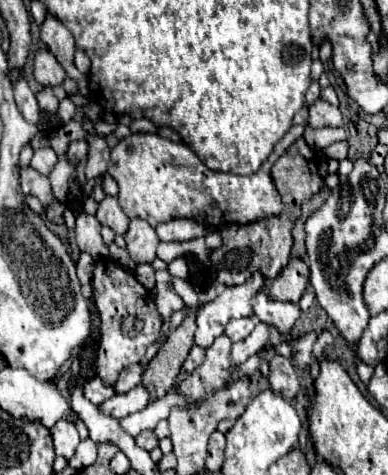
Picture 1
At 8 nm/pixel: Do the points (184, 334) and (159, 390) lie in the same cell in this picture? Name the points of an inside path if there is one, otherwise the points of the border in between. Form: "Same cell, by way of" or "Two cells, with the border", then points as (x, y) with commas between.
Same cell, by way of (164, 361)

